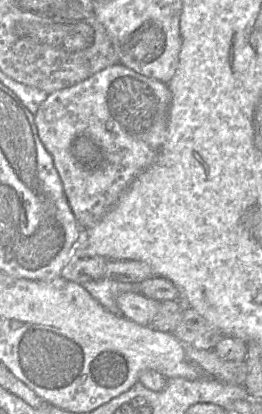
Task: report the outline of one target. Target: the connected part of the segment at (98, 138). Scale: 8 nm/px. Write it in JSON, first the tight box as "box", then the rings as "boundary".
{"box":[34,64,170,229],"boundary":[[[116,64],[74,86],[48,94],[40,105],[34,115],[38,136],[53,158],[70,208],[82,229],[94,227],[131,183],[156,162],[167,134],[170,103],[166,83]]]}

